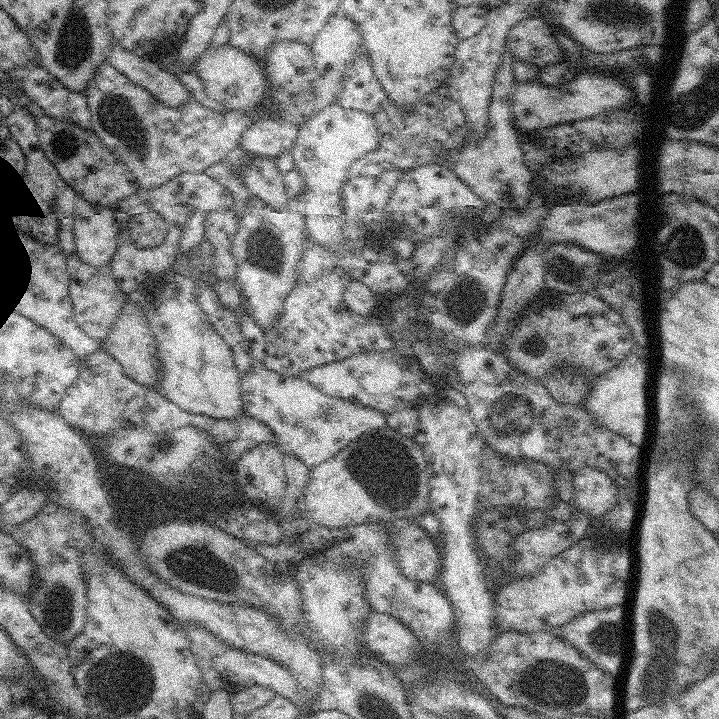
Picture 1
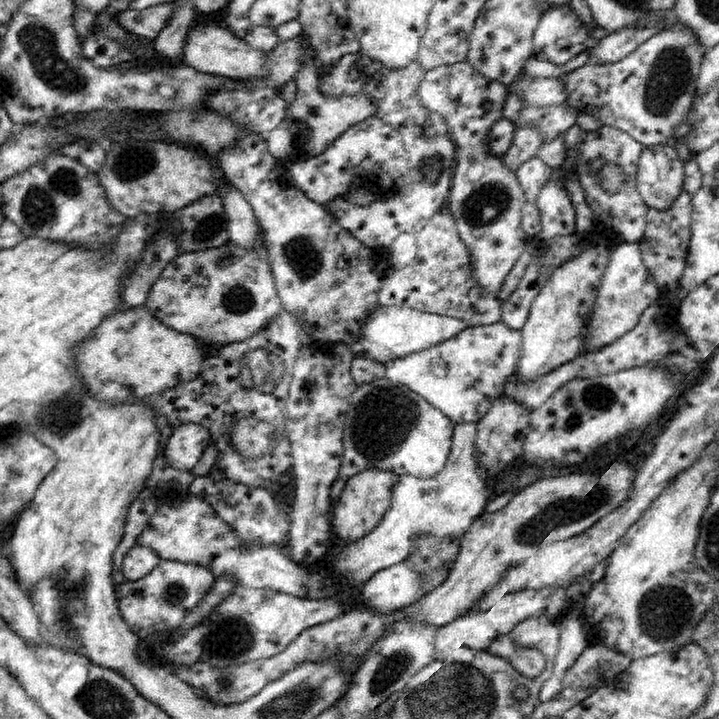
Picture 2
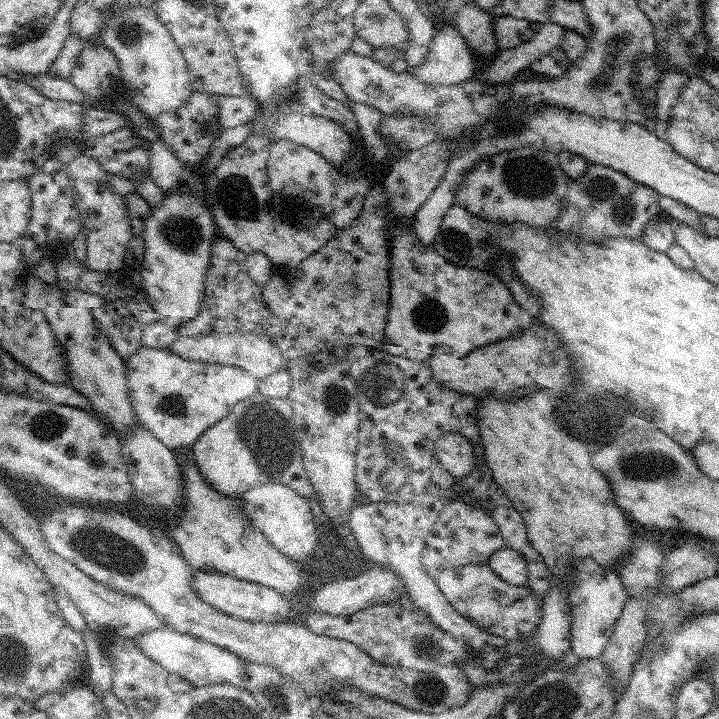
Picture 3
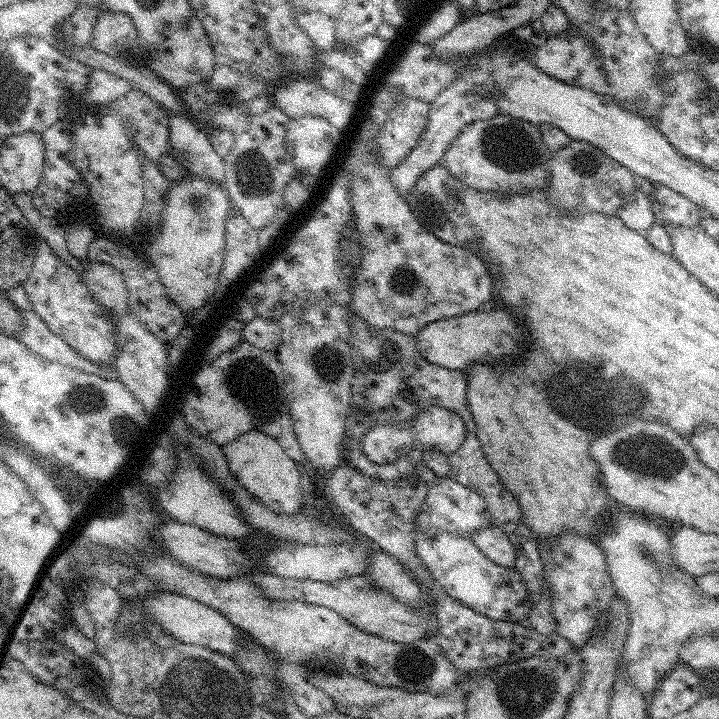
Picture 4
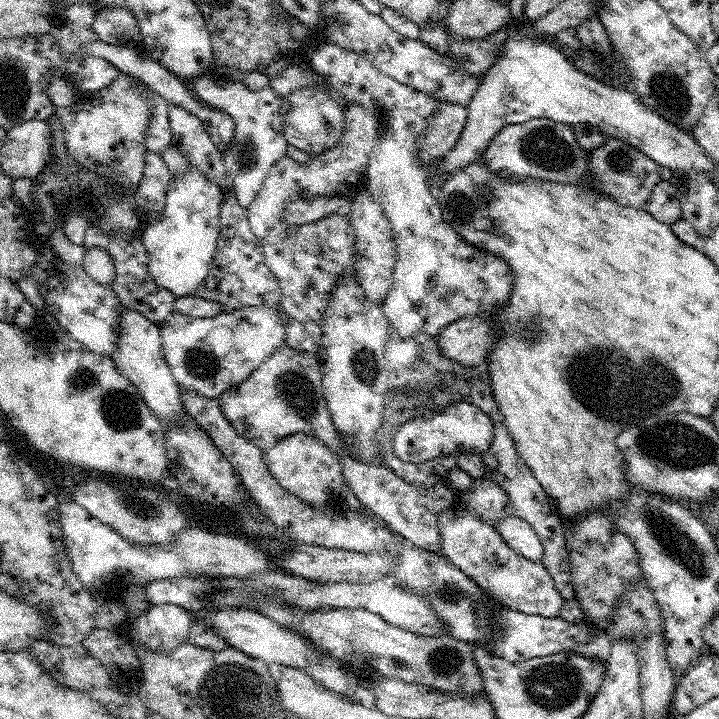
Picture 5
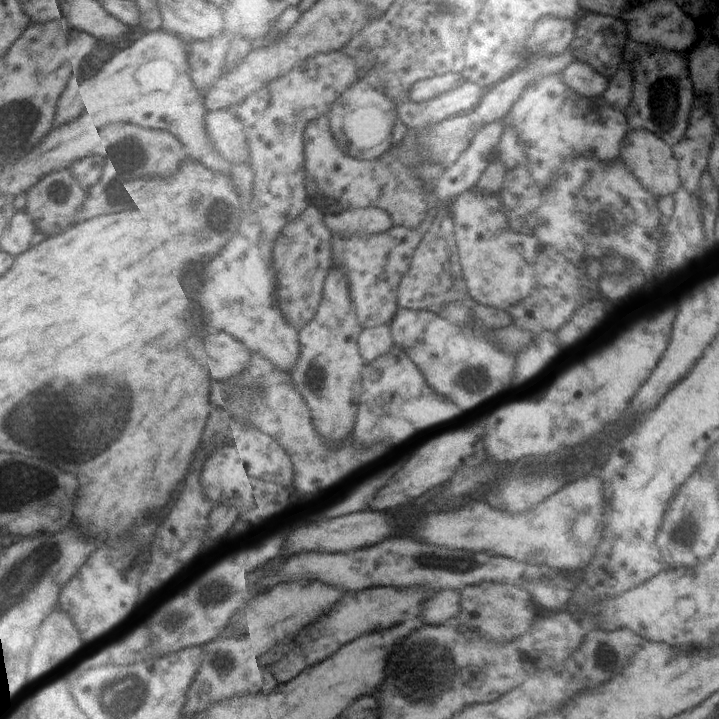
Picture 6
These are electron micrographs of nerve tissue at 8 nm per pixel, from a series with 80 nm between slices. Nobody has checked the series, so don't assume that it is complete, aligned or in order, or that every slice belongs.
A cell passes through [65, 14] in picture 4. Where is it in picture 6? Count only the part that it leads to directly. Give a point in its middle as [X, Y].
[664, 24]

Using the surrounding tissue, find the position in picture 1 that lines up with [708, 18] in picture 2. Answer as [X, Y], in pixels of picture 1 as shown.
[86, 68]

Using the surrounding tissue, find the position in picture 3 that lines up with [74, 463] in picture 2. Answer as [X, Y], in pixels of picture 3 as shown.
[572, 466]

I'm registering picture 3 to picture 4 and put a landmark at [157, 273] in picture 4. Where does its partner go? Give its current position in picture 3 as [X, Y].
[147, 302]

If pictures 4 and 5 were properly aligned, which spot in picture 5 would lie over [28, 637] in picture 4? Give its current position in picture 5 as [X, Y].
[61, 642]

